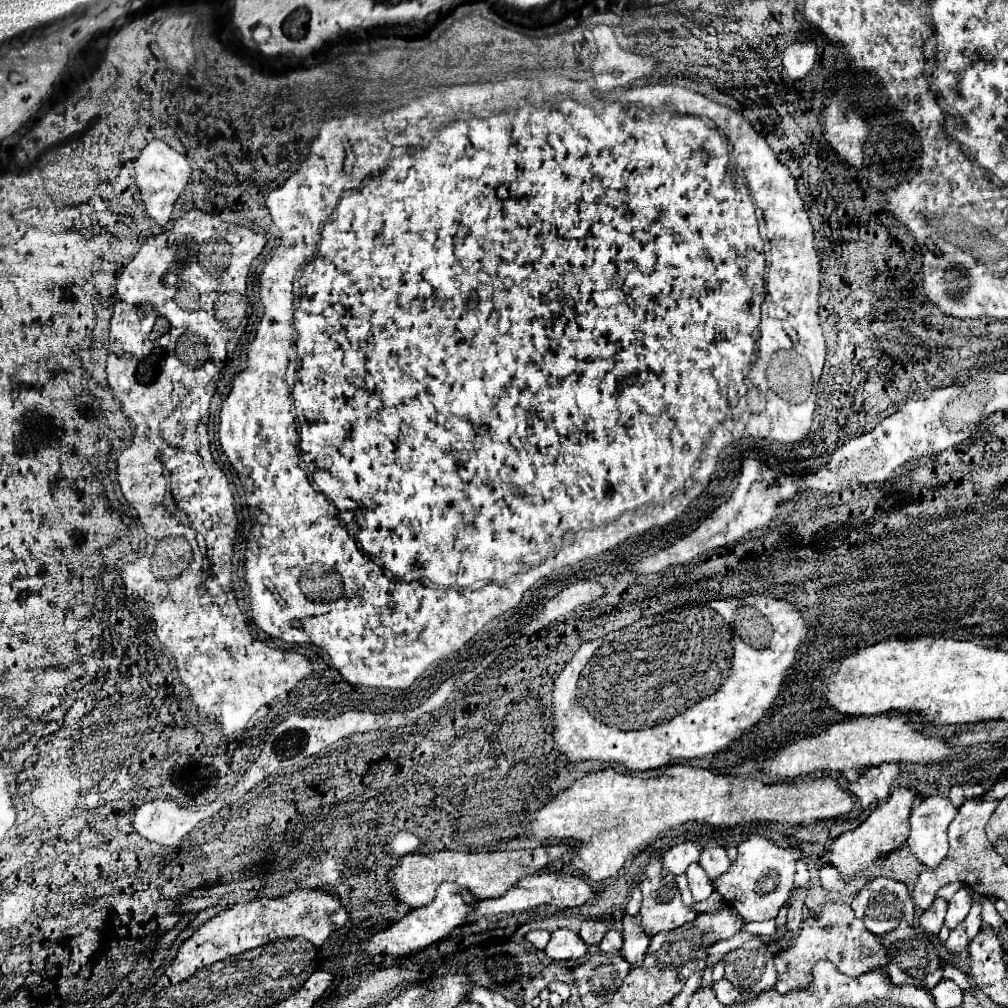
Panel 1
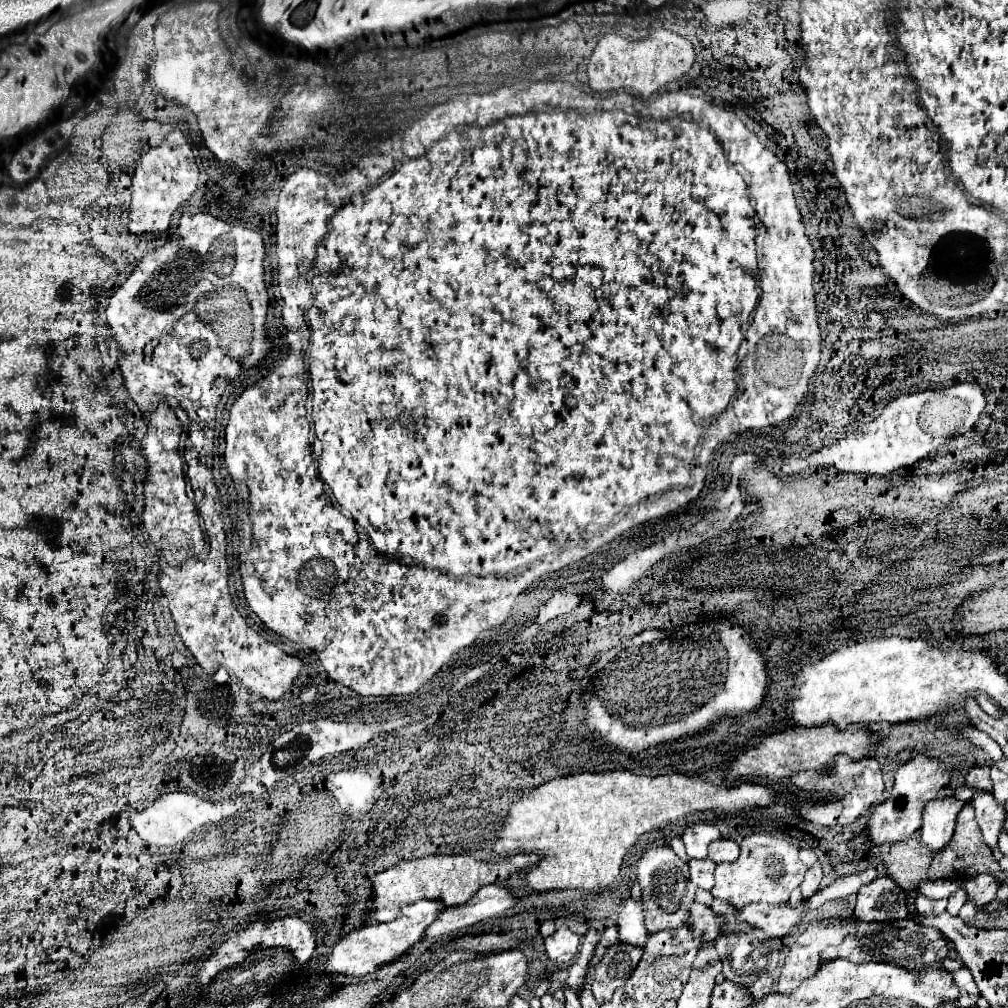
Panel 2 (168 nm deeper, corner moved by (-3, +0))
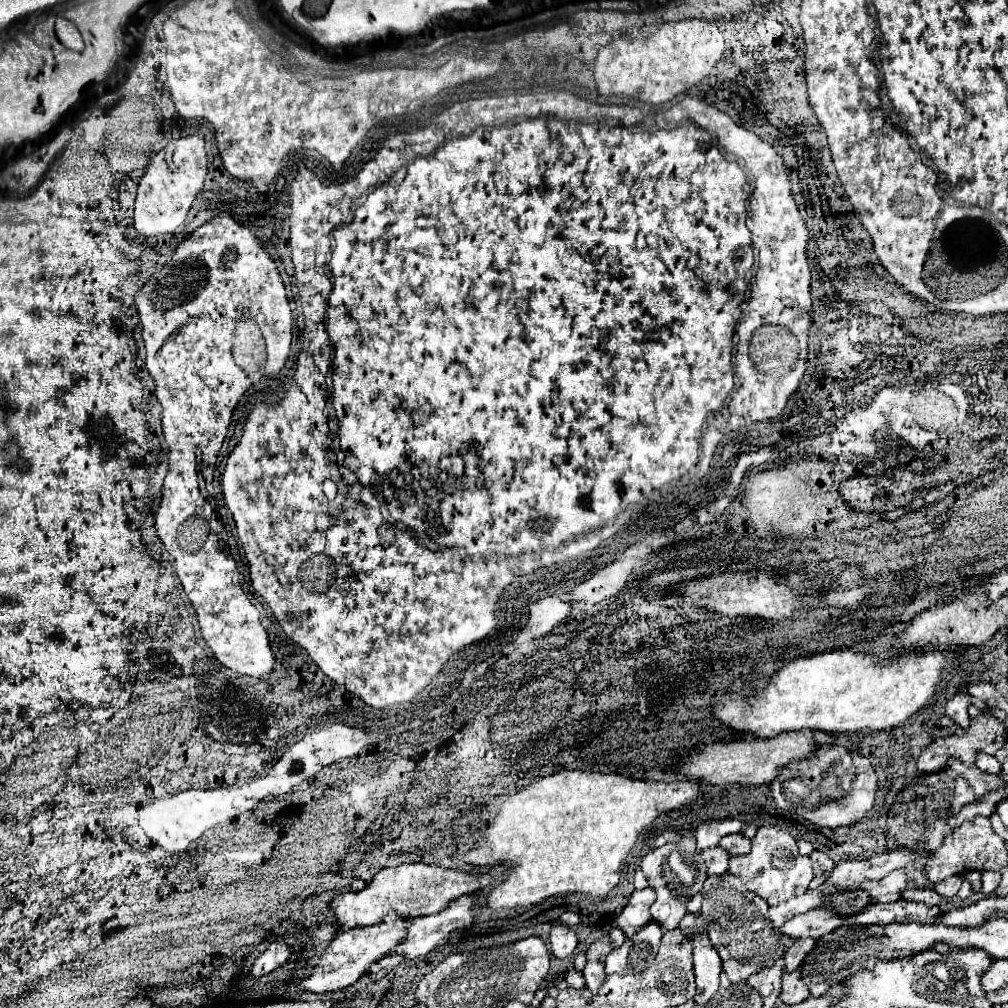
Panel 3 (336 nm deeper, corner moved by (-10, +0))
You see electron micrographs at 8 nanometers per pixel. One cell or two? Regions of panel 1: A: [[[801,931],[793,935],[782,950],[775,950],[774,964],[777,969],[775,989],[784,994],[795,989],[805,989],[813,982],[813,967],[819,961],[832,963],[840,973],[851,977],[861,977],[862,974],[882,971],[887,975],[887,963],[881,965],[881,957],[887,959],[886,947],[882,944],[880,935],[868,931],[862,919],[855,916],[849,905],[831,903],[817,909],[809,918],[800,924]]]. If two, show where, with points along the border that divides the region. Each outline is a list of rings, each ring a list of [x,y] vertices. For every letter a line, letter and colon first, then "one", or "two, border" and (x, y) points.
A: one

